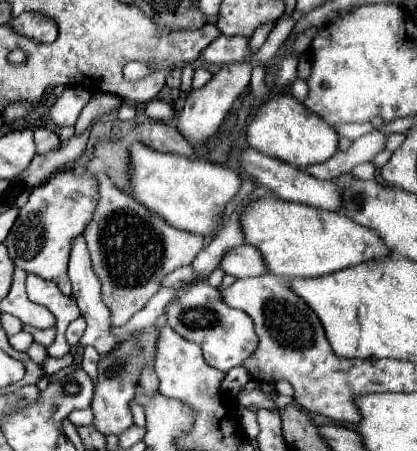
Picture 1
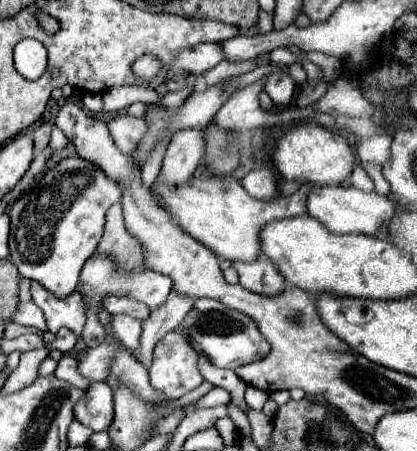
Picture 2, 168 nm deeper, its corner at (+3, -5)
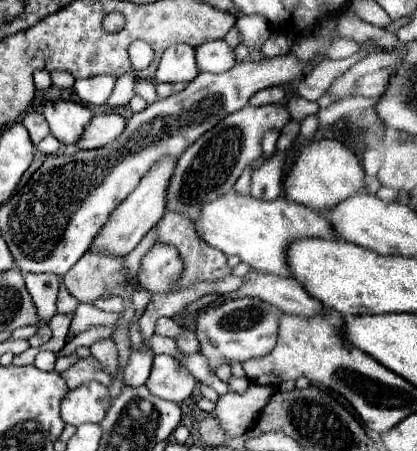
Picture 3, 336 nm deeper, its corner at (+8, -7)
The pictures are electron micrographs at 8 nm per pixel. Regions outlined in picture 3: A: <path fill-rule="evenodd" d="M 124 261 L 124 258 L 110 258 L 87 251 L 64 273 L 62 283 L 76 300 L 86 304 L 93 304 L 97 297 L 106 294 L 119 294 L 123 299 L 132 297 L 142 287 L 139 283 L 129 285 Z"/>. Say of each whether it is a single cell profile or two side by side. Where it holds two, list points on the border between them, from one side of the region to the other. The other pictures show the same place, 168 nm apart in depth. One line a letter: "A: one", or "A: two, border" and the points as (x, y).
A: one

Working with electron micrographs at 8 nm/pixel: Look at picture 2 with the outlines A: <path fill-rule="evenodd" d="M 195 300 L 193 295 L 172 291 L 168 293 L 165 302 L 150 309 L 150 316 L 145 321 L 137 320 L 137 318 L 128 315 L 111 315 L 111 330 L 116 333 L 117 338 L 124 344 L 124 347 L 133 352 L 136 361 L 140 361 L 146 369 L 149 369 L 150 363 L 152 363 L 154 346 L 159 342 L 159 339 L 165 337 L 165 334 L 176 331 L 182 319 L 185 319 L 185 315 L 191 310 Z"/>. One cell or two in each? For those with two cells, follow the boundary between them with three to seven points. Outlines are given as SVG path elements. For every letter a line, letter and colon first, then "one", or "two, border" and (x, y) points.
A: two, border (142, 321), (139, 346), (132, 351)

